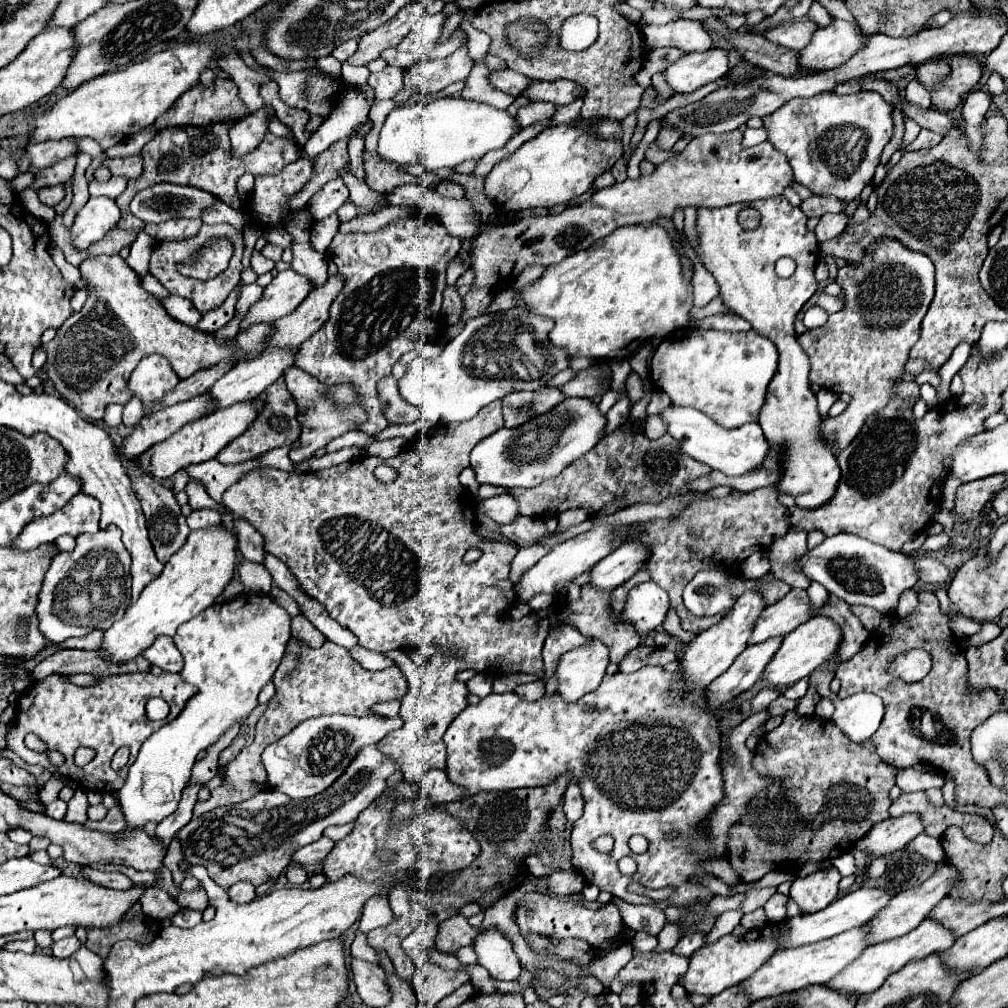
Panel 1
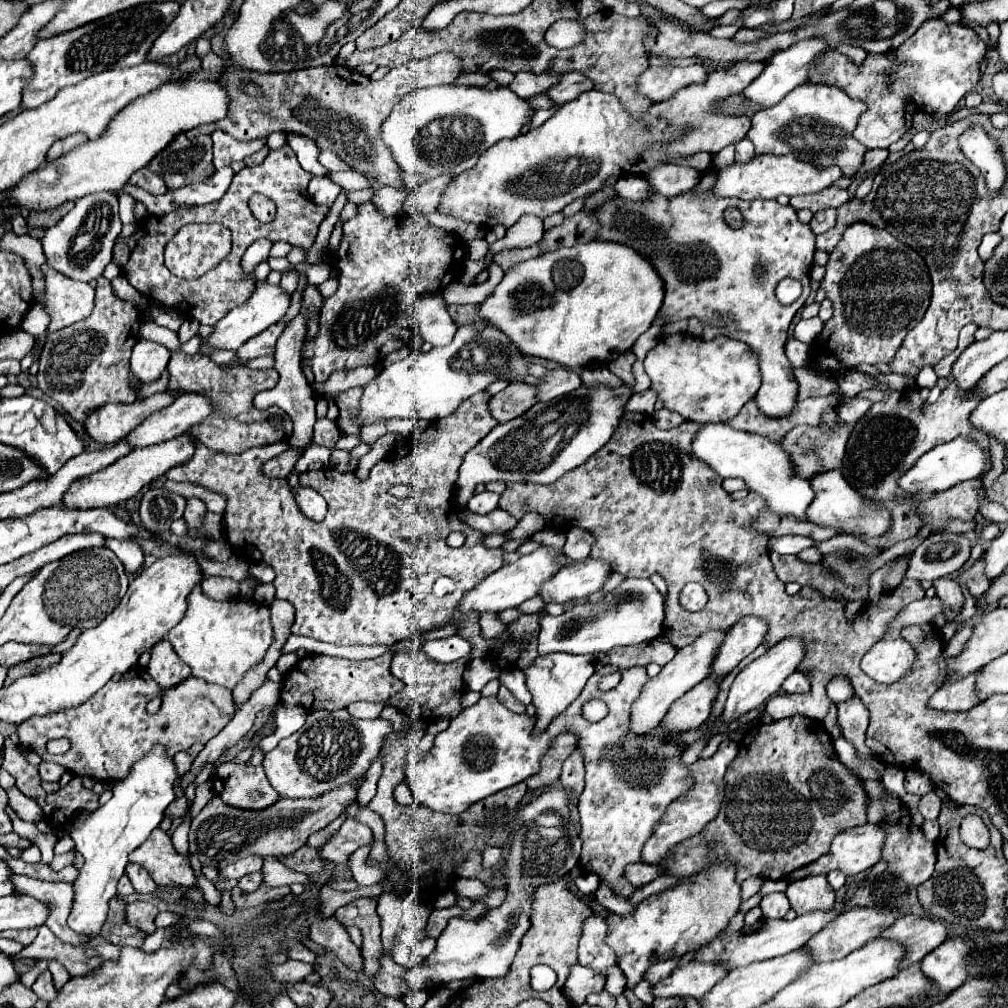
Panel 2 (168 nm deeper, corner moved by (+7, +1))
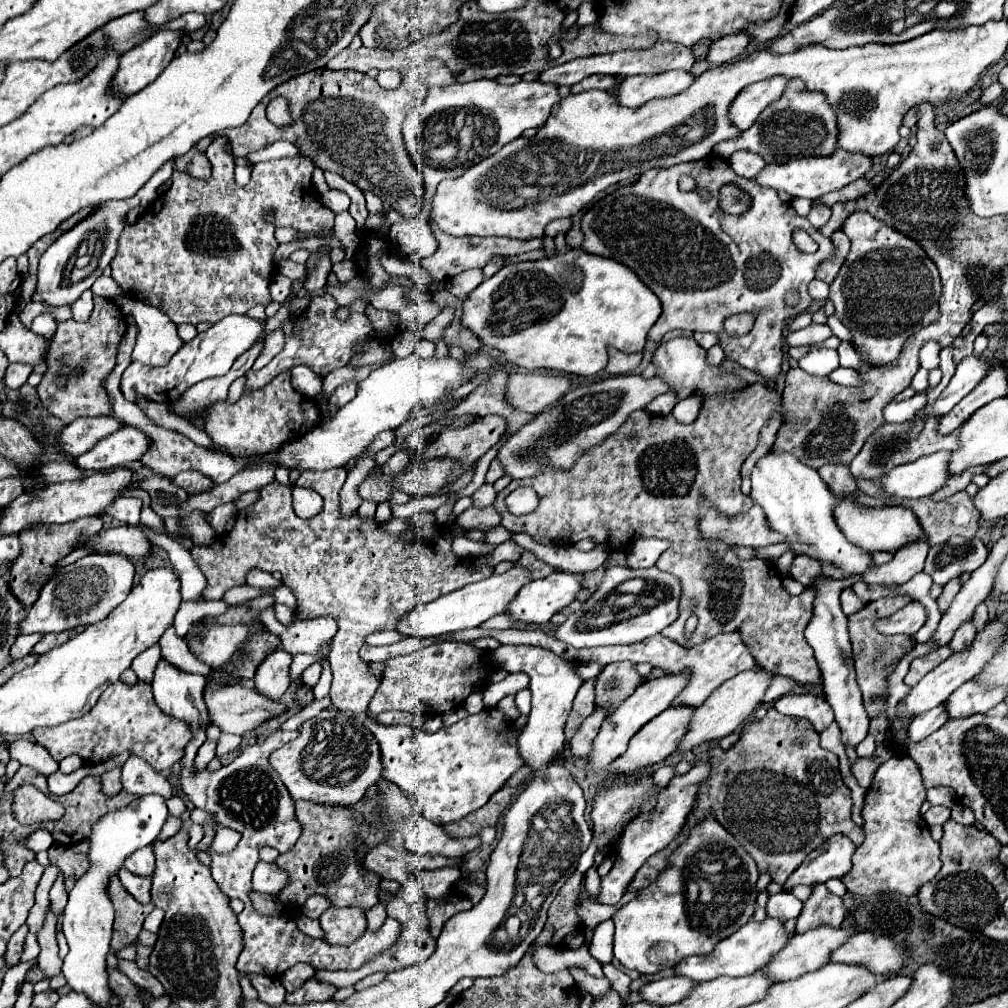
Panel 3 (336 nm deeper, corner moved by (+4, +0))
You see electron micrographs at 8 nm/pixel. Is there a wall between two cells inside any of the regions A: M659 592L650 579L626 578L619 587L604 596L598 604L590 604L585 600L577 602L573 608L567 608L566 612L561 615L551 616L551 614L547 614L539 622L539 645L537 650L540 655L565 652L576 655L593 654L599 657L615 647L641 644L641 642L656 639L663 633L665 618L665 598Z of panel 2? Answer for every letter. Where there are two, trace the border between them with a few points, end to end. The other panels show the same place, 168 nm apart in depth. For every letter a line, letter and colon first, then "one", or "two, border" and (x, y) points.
A: one

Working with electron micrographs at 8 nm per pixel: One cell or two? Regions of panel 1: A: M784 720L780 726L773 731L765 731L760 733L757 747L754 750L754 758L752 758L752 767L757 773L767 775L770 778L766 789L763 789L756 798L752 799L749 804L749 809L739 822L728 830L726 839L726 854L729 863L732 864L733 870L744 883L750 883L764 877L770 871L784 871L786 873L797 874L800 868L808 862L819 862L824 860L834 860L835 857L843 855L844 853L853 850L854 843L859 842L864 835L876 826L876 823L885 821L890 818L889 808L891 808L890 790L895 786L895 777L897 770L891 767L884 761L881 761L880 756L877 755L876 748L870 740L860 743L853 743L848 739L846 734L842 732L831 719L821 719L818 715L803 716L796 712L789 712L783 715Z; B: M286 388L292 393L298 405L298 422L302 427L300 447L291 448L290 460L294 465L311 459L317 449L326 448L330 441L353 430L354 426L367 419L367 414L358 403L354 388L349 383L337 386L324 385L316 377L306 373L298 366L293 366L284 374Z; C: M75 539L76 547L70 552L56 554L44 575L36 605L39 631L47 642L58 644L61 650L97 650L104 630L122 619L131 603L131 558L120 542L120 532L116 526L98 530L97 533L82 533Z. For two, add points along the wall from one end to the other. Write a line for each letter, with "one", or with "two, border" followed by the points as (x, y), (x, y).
A: one
B: one
C: two, border (102, 632), (99, 629), (91, 630), (83, 636), (69, 637), (58, 644)

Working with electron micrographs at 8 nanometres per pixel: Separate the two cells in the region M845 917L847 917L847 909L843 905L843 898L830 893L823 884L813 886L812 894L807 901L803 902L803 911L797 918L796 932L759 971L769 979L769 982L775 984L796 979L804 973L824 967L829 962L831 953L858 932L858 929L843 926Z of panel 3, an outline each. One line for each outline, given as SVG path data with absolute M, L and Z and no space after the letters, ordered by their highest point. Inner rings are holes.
M825 885L813 886L812 894L803 902L803 911L797 918L795 933L805 933L809 929L822 926L839 928L847 917L843 898L828 891Z
M822 926L817 929L809 929L805 933L794 933L788 942L785 942L784 947L776 952L769 963L764 964L760 968L761 974L769 979L769 982L780 983L796 979L804 973L816 971L820 967L824 967L829 962L829 956L840 945L846 943L852 935L858 932L858 929L845 928L832 928L830 926Z

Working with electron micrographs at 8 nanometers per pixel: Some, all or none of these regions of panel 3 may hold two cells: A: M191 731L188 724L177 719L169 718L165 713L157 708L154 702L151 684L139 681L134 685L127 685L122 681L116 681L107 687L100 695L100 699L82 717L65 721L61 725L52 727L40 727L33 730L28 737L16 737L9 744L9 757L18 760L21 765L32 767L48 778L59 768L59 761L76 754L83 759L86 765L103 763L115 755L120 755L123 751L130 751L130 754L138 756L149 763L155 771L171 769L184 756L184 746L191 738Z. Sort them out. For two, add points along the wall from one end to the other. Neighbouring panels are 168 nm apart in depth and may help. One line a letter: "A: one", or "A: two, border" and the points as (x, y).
A: two, border (29, 736), (44, 748), (58, 762)

